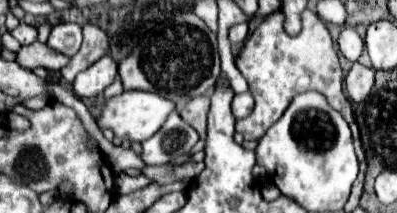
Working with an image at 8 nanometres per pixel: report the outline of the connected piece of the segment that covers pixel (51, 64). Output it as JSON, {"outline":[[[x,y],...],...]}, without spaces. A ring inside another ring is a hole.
{"outline":[[[33,42],[17,52],[17,62],[27,70],[33,70],[37,66],[43,66],[45,70],[61,70],[63,66],[69,64],[69,58],[61,52],[55,52],[47,44]]]}

